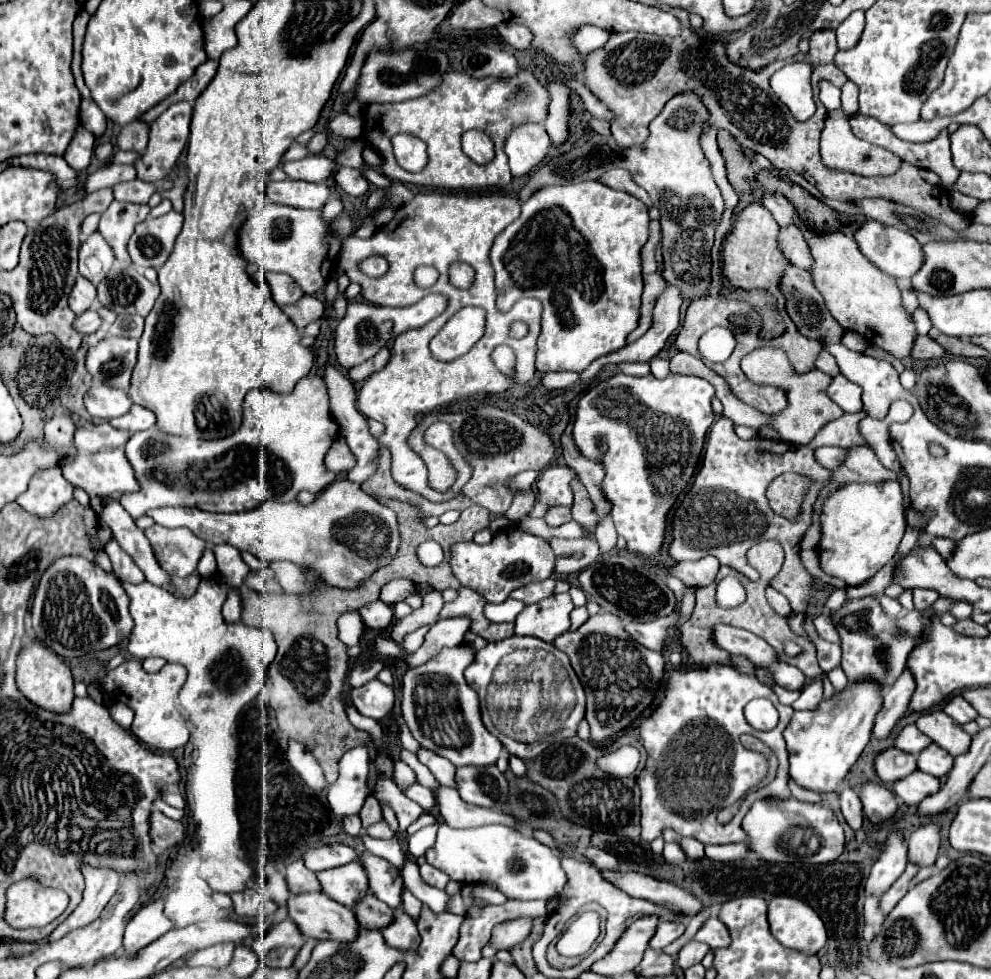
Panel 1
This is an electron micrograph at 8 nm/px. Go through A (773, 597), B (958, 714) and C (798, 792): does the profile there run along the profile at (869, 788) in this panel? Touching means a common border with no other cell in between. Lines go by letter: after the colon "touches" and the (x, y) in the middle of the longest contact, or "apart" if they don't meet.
A: apart
B: apart
C: apart

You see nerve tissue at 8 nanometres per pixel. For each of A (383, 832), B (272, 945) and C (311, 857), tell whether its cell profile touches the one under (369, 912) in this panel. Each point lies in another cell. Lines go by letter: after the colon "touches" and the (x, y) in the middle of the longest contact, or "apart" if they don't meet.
A: apart
B: apart
C: apart

